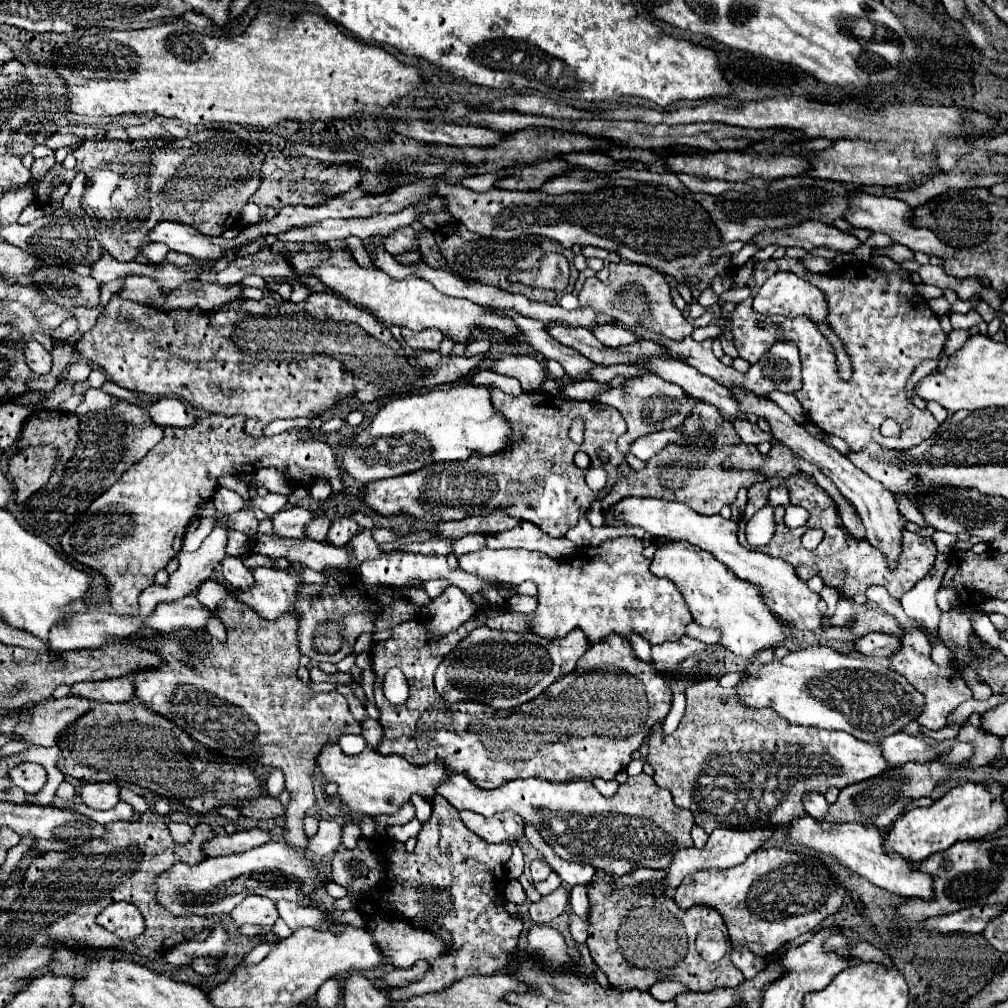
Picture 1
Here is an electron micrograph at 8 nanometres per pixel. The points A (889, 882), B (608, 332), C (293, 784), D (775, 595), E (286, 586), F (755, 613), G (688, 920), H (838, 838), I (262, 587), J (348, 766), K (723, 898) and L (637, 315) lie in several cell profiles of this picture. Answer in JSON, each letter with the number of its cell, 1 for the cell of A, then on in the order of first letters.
{"A":1,"B":2,"C":3,"D":4,"E":5,"F":6,"G":7,"H":1,"I":5,"J":8,"K":9,"L":10}

